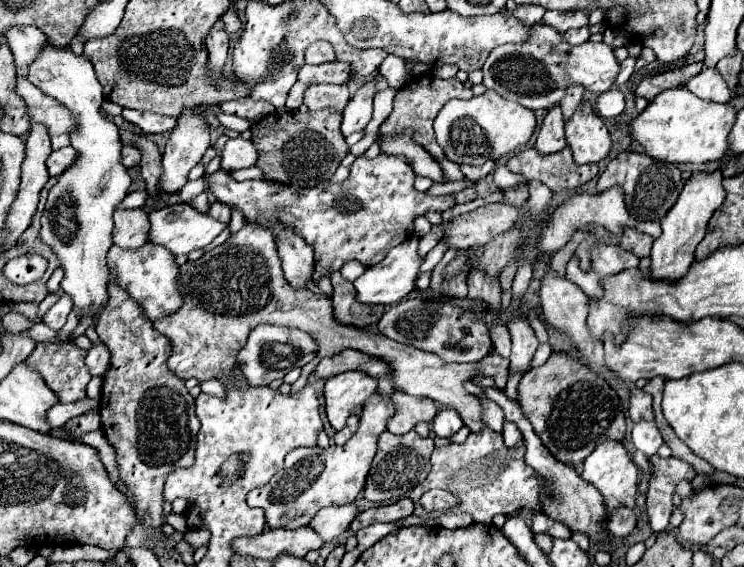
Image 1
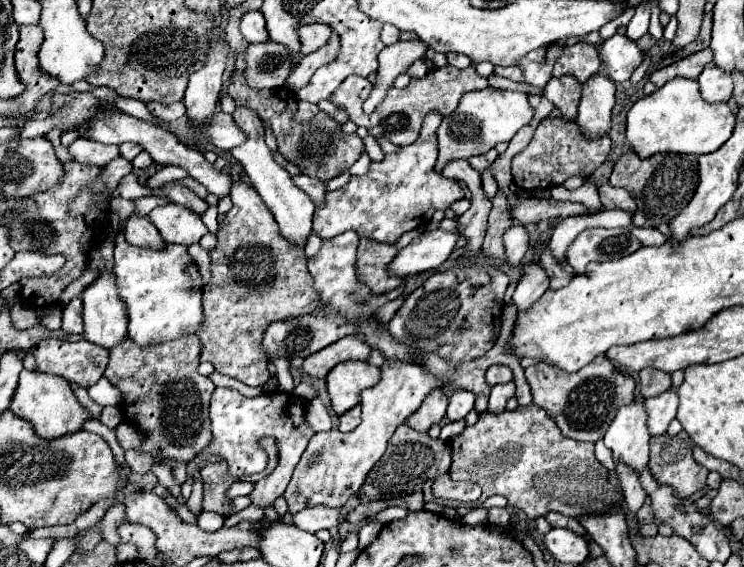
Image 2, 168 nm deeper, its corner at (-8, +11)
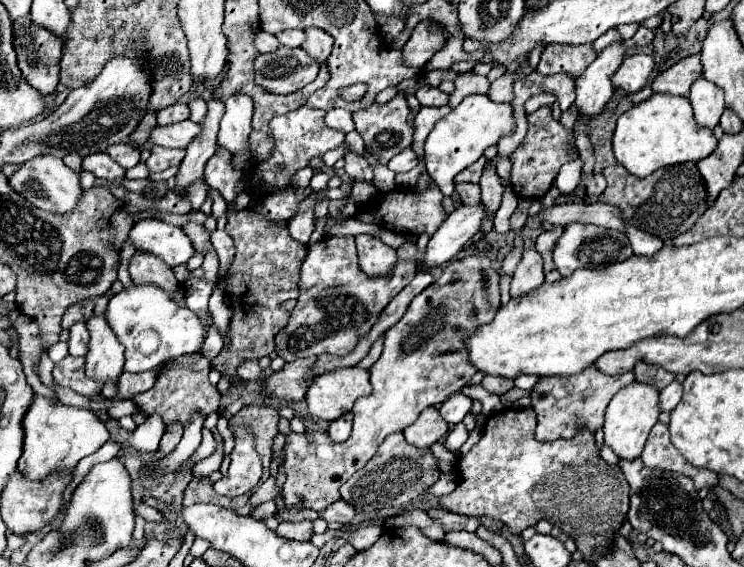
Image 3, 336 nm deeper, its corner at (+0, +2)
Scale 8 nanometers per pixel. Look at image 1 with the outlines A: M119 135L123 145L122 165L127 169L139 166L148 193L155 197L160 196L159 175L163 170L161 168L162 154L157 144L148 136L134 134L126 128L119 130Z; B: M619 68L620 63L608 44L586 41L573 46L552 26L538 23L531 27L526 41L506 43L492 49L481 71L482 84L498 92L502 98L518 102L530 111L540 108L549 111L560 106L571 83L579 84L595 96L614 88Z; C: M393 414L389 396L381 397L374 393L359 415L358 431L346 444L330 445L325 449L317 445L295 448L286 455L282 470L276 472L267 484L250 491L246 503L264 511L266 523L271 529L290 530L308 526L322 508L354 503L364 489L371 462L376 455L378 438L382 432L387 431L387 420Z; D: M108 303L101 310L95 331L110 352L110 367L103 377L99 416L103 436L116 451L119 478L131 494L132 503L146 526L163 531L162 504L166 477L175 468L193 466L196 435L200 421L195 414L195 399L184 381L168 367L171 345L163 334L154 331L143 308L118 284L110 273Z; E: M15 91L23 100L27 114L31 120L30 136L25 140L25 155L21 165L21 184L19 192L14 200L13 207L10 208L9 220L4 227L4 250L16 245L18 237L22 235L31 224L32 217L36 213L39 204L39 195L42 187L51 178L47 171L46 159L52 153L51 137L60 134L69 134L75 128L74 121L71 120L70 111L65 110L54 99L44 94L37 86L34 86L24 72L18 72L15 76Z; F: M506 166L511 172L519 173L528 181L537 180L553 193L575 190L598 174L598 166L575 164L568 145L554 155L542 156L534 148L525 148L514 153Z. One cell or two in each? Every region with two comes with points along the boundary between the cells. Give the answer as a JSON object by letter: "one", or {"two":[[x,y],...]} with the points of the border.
{"A":{"two":[[123,147],[133,146],[140,152],[139,165]]},"B":"one","C":"one","D":"one","E":{"two":[[31,122],[40,121],[43,123],[50,137]]},"F":"one"}

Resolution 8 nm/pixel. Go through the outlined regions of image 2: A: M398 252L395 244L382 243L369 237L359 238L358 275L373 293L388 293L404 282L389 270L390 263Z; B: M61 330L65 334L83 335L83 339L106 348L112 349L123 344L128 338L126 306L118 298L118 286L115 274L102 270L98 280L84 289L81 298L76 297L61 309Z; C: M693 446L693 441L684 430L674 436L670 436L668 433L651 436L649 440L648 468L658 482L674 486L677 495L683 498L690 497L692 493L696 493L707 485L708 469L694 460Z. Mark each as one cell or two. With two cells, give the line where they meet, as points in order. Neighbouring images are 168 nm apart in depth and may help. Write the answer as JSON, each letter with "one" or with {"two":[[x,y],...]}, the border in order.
{"A":"one","B":{"two":[[81,298],[82,316],[83,334]]},"C":"one"}

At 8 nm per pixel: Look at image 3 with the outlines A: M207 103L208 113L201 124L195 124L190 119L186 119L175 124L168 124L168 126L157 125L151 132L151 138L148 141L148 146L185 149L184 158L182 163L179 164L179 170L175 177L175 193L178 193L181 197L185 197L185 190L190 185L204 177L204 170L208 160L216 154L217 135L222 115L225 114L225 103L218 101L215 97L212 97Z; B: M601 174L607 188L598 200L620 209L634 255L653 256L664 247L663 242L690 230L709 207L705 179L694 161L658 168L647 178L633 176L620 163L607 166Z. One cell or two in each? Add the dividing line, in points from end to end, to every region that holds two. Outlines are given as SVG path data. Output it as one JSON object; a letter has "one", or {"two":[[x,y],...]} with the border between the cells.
{"A":{"two":[[201,124],[200,132],[185,149]]},"B":{"two":[[625,223],[629,222],[663,241]]}}

